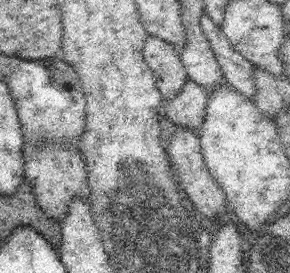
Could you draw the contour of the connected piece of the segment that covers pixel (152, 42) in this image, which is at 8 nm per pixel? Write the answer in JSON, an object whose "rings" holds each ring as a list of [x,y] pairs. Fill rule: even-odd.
{"rings":[[[149,35],[145,41],[143,56],[154,72],[163,100],[176,97],[189,79],[179,54],[175,46],[159,37]]]}

